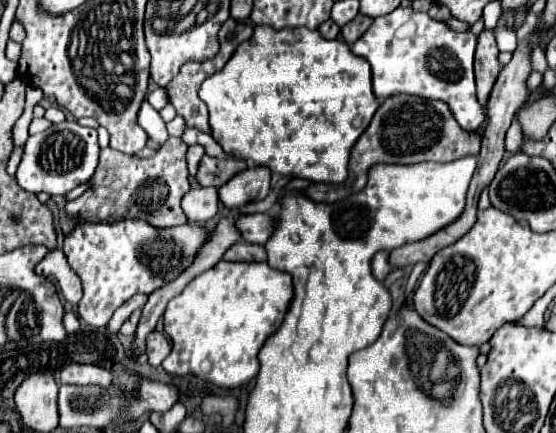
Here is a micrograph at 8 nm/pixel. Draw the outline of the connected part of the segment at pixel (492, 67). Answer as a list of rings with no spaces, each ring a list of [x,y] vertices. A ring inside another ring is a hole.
[[[484,30],[478,36],[474,72],[476,72],[476,86],[478,86],[478,102],[482,102],[482,108],[486,108],[486,98],[490,96],[490,90],[500,74],[498,48],[492,30]]]

